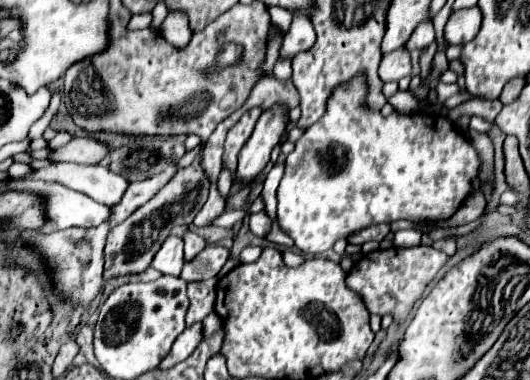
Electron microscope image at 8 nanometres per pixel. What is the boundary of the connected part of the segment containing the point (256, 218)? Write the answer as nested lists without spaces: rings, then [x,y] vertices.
[[[267,211],[253,213],[253,215],[251,215],[251,233],[253,233],[253,235],[265,237],[265,235],[269,233],[269,227],[271,227],[271,219],[269,219]]]

